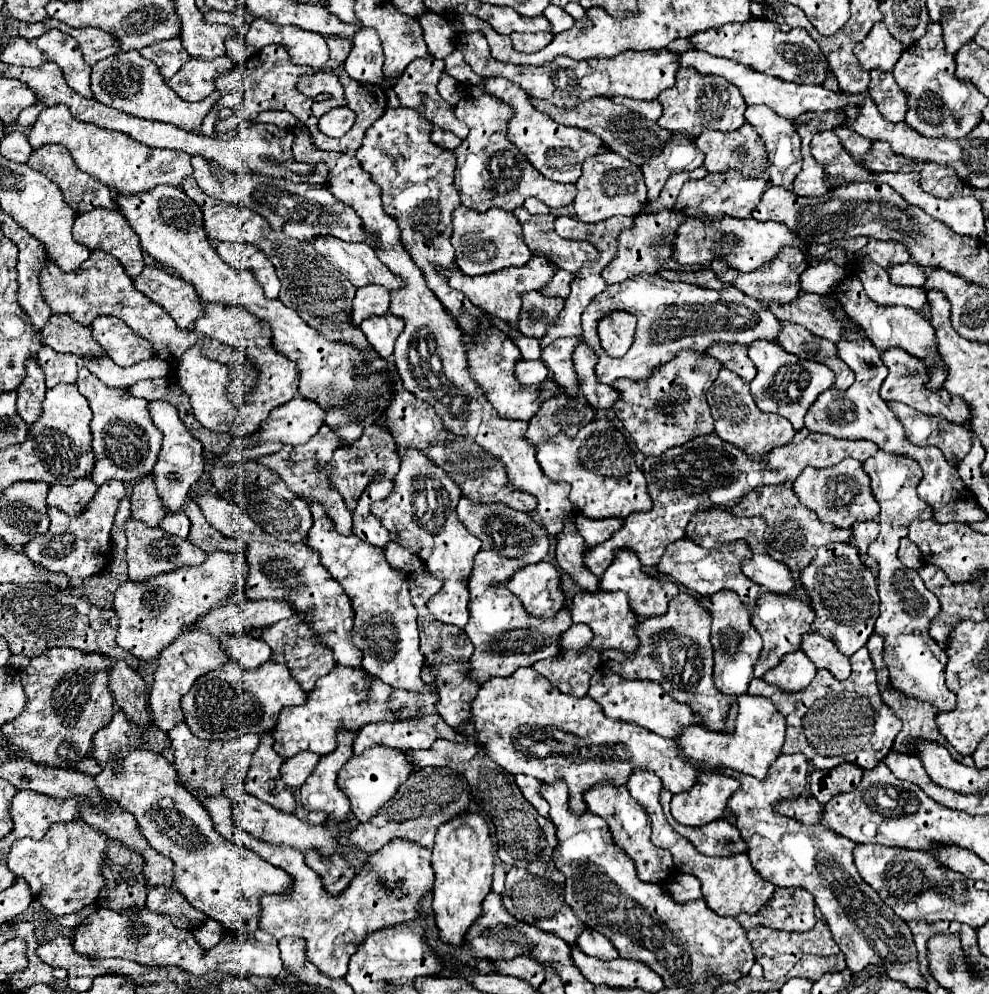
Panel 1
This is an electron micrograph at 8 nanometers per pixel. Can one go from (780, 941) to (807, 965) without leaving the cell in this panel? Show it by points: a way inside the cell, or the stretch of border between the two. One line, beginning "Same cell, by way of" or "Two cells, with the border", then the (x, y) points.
Two cells, with the border (786, 977), (786, 974), (803, 955), (817, 954), (818, 956), (828, 957), (840, 952)

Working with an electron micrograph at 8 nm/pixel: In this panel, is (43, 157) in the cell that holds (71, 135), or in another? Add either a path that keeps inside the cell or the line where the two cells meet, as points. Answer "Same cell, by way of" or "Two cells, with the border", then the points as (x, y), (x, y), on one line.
Two cells, with the border (33, 150), (46, 147), (48, 144), (59, 144), (66, 147), (70, 151), (74, 164), (82, 172), (101, 182)

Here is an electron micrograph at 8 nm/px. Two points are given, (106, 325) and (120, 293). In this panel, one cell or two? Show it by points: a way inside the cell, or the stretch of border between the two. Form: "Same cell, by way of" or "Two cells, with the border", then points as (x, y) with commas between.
Two cells, with the border (91, 327), (92, 322), (98, 316), (108, 315), (120, 318), (134, 332), (152, 342), (155, 355)

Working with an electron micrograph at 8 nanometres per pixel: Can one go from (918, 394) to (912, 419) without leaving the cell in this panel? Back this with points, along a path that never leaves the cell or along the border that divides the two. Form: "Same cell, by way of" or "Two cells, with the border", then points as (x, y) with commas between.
Two cells, with the border (888, 403), (891, 401), (903, 402), (910, 406), (910, 408), (922, 412), (922, 414), (937, 416), (939, 419), (947, 420), (952, 424), (966, 425)

